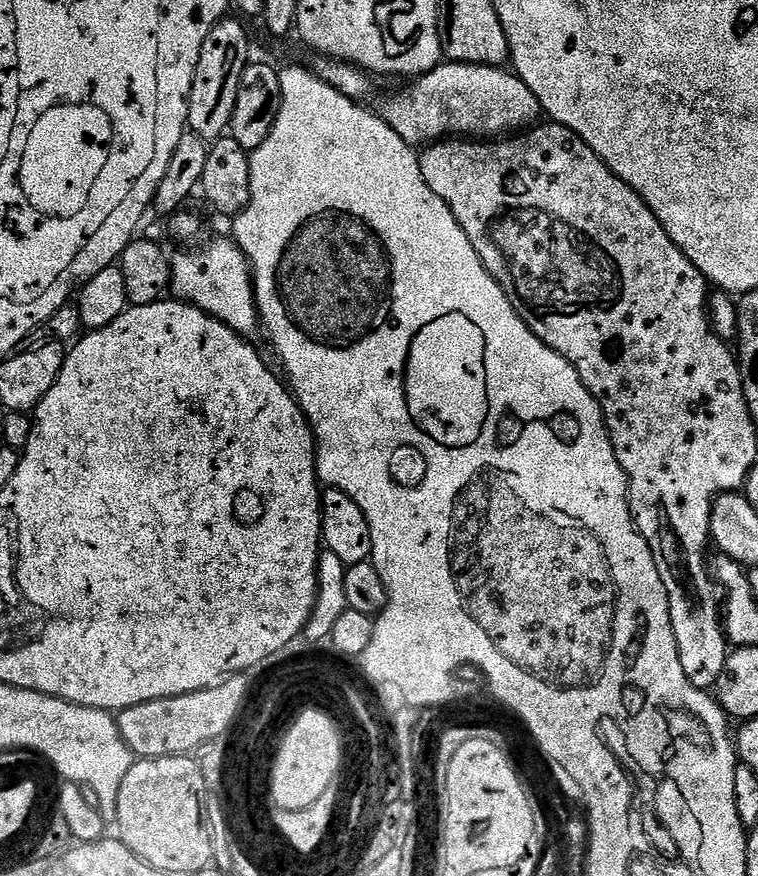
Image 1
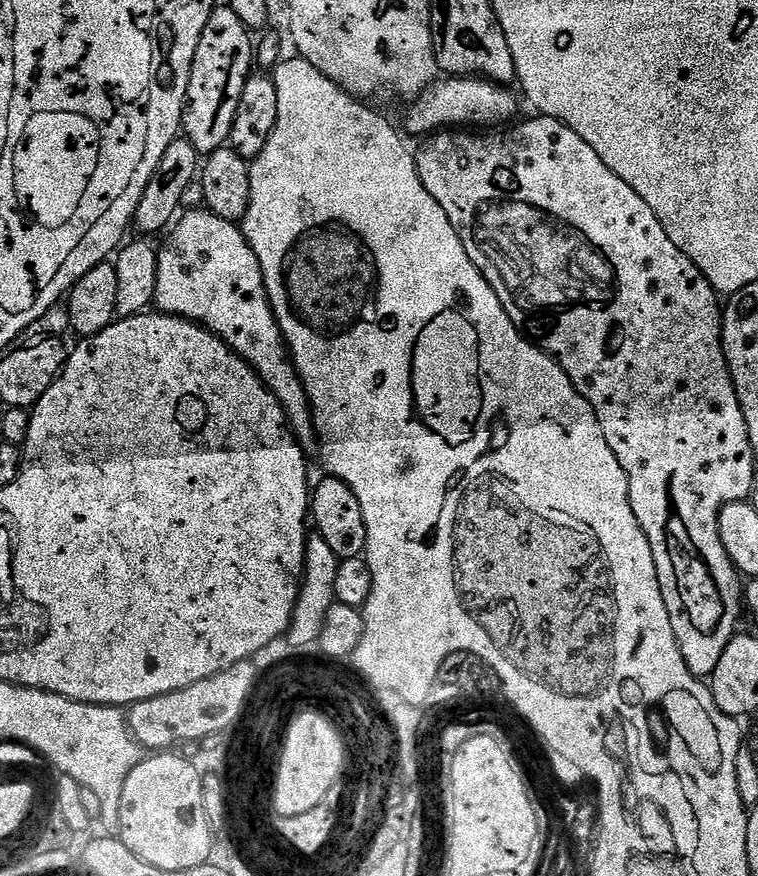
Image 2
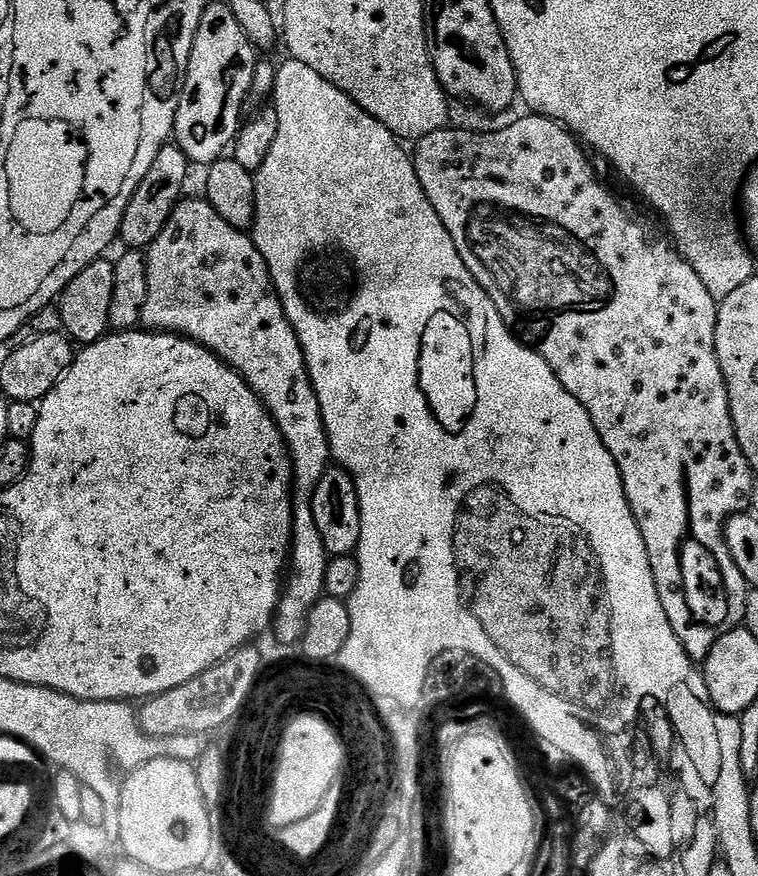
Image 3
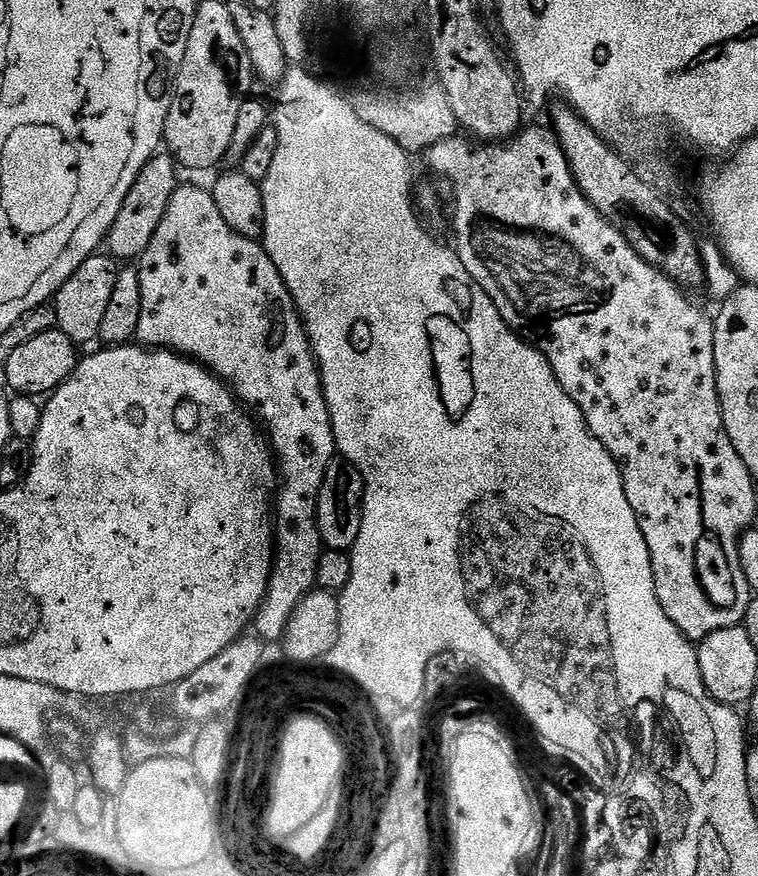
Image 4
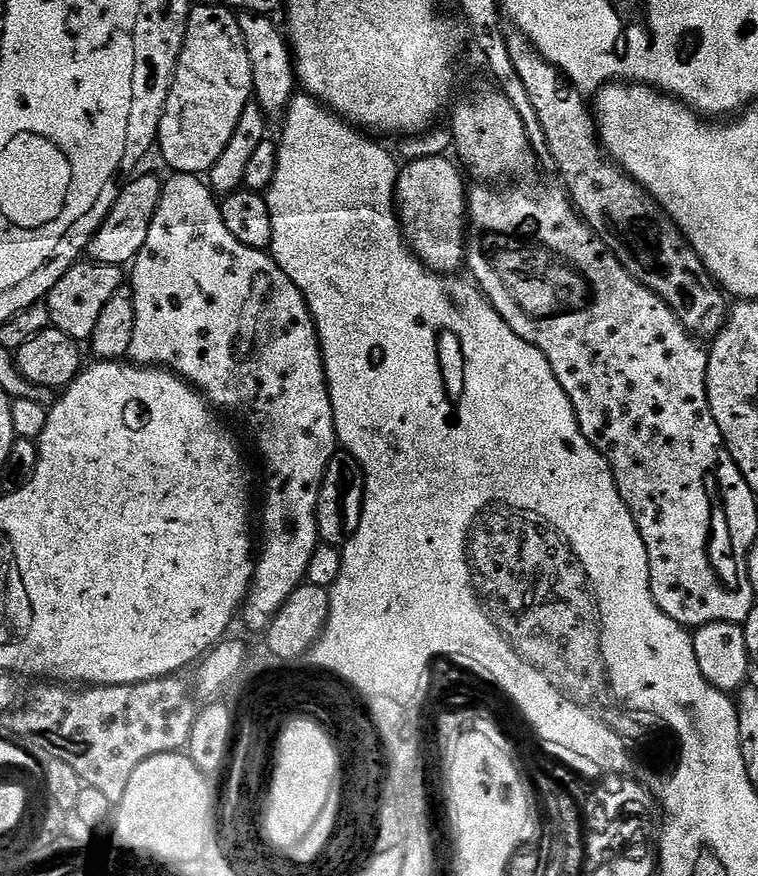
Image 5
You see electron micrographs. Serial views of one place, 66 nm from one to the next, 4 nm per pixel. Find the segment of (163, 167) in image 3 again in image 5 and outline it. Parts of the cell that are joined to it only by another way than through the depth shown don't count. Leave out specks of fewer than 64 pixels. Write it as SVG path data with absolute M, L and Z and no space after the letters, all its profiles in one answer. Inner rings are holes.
M140 176L123 185L120 197L109 210L108 217L100 224L100 229L86 245L86 256L97 264L131 265L146 242L146 234L150 234L150 222L154 222L154 214L158 210L158 202L162 198L164 185L161 177Z

